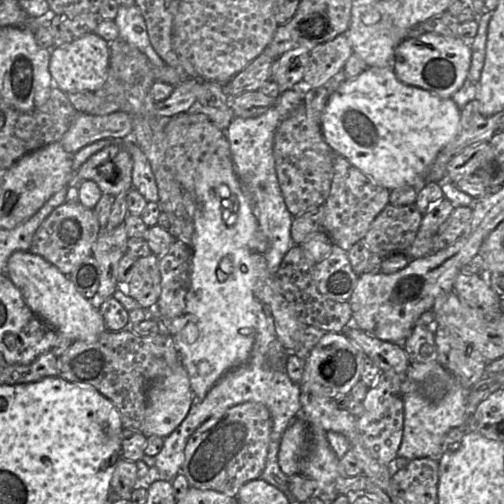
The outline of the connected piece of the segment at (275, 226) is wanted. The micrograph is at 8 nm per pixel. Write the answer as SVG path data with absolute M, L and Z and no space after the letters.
M293 90L282 91L275 104L256 118L235 117L224 131L229 143L235 172L244 191L250 196L254 214L263 235L268 241L265 259L269 272L275 276L290 248L295 246L291 238L294 216L289 212L280 189L274 157L274 136L282 121L304 102L304 95Z

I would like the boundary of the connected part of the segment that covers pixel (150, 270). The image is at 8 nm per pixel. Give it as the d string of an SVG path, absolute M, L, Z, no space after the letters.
M152 253L138 258L129 282L118 282L117 287L137 301L143 309L155 305L161 293L159 258Z

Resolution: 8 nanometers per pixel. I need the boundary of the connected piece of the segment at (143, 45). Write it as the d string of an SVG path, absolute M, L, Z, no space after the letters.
M136 4L120 5L114 21L119 30L119 38L137 47L153 66L165 66L164 61L151 45L145 19Z

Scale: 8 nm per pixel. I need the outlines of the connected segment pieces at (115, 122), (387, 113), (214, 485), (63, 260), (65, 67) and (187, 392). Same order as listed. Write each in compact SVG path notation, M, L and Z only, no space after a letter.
M77 111L69 129L59 141L63 148L74 154L84 146L105 138L123 138L132 131L132 119L127 112L93 115Z
M369 67L352 80L344 81L331 95L321 122L322 133L332 150L389 190L409 185L420 191L438 153L459 130L461 109L452 98L442 98L419 87L402 83L391 67Z
M244 402L233 406L223 414L206 420L189 437L180 473L187 478L190 487L218 491L237 497L239 489L245 483L259 479L262 475L268 454L271 428L271 415L264 405L257 402Z
M65 202L56 207L38 227L29 251L40 255L55 265L60 272L69 275L85 258L93 255L100 229L93 209L83 206L80 202Z
M95 32L55 46L50 51L49 72L53 84L64 92L92 91L100 89L108 76L109 42Z
M182 364L166 377L158 377L146 390L145 437L169 436L188 414L194 399L186 369Z

